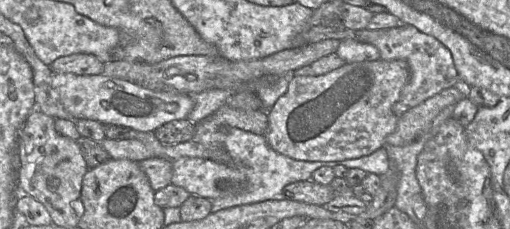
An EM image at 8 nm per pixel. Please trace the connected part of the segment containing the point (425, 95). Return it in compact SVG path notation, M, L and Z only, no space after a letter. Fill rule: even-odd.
M401 24L399 27L387 29L363 29L355 31L354 39L362 43L374 45L379 50L380 58L383 60L404 60L408 63L410 70L409 80L403 87L399 100L393 105L392 108L394 114L398 117L400 117L407 110L421 104L425 100L440 93L444 89L458 86L458 82L460 83L460 79L453 61L453 57L449 49L435 37L421 32L415 26Z

